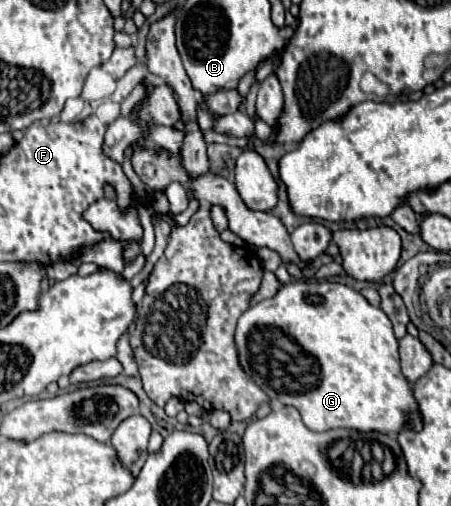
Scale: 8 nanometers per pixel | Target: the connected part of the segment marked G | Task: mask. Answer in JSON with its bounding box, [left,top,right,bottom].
[236,281,422,433]

